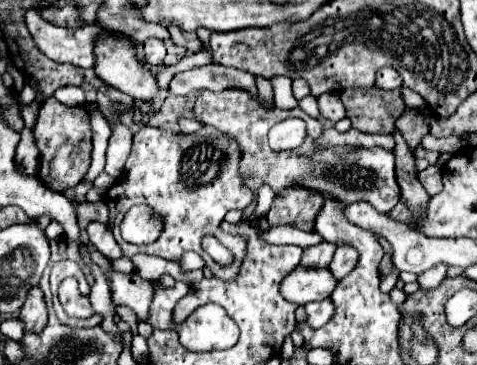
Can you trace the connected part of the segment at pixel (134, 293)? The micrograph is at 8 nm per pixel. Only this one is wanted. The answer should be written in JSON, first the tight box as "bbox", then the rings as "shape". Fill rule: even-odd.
{"bbox":[111,271,153,321],"shape":[[[113,271],[111,275],[111,287],[113,287],[113,305],[129,305],[139,321],[147,321],[149,317],[149,305],[153,299],[153,283],[141,279],[137,273],[125,275]]]}

